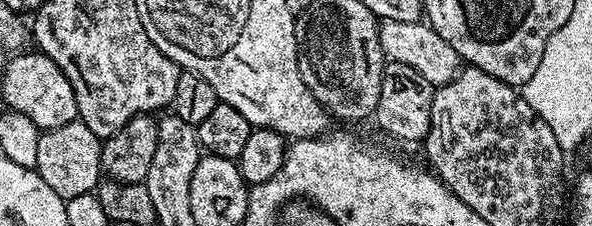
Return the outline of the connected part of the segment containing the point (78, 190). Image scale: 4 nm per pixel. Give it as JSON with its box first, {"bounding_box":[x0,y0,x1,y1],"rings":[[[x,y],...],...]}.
{"bounding_box":[35,118,104,202],"rings":[[[76,118],[65,126],[46,129],[37,142],[35,171],[65,202],[78,196],[92,195],[98,189],[99,181],[104,175],[101,164],[102,143],[89,126]]]}

